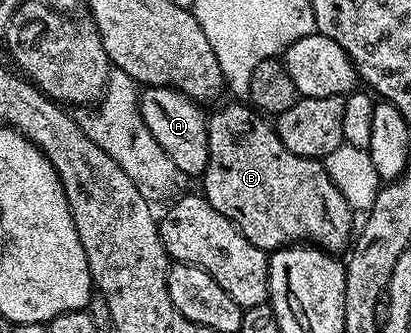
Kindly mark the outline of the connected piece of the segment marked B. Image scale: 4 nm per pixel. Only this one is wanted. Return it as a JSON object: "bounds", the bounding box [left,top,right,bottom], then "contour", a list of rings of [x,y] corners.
{"bounds":[201,103,353,255],"contour":[[[247,103],[230,104],[221,106],[215,114],[212,112],[207,118],[209,163],[205,167],[205,171],[201,174],[201,182],[203,181],[203,189],[201,189],[202,196],[207,198],[207,202],[214,209],[221,211],[221,215],[225,215],[230,219],[239,228],[241,235],[245,235],[245,239],[249,239],[249,243],[253,243],[259,249],[274,251],[296,243],[310,243],[332,255],[342,254],[353,241],[353,229],[351,233],[351,216],[353,216],[353,210],[350,203],[345,199],[345,195],[341,195],[341,191],[337,191],[337,187],[329,179],[322,160],[293,155],[293,151],[289,151],[289,147],[285,147],[285,143],[281,143],[281,139],[275,133],[272,122],[264,114],[256,111]]]}

